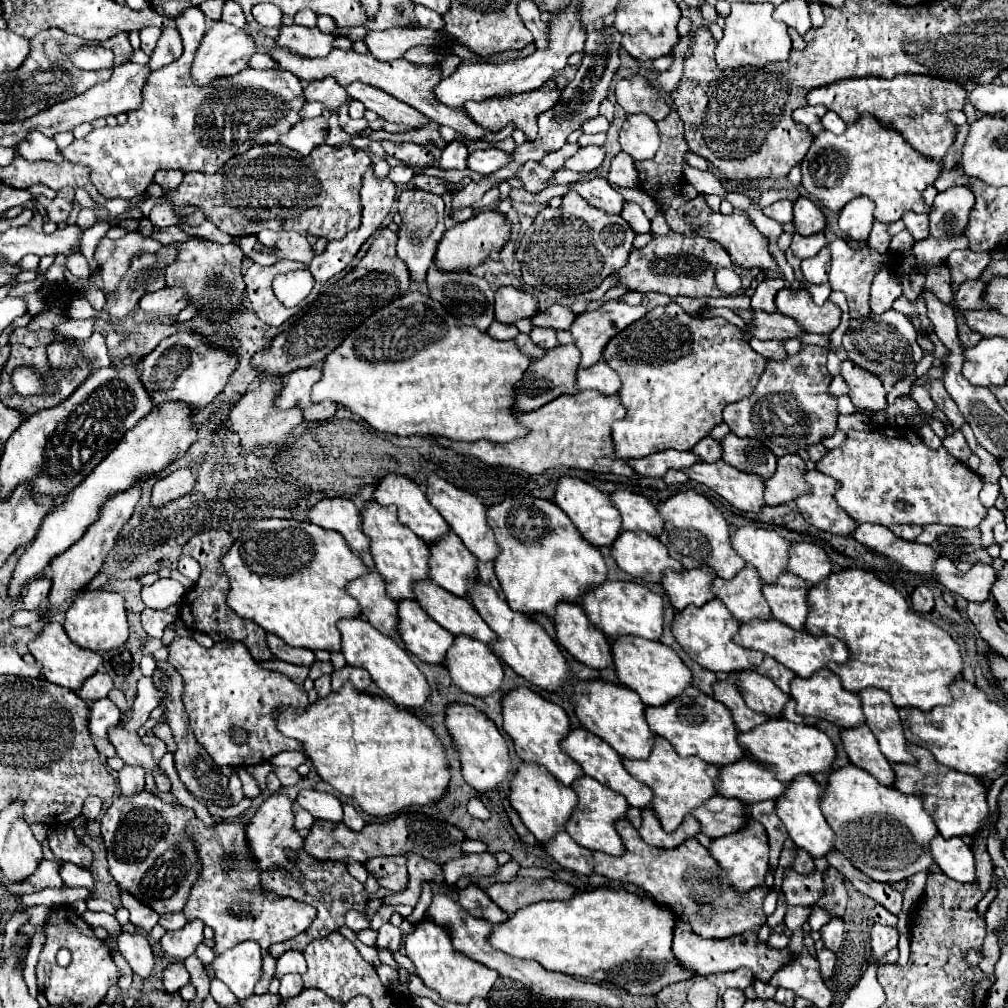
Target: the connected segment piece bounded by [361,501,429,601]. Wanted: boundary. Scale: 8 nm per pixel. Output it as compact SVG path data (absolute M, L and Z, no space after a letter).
M369 501L361 509L361 517L363 517L363 533L367 533L367 537L371 541L369 551L373 555L377 571L385 579L387 595L393 601L415 599L411 585L415 581L423 581L429 577L429 567L427 567L429 545L425 541L421 541L411 529L407 529L405 525L401 525L397 521L397 509L393 509L393 507L381 507L379 503Z

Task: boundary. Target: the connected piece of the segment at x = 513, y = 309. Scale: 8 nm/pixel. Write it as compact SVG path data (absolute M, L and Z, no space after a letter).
M499 287L495 293L495 319L499 323L515 323L537 313L537 301L531 293L515 287Z

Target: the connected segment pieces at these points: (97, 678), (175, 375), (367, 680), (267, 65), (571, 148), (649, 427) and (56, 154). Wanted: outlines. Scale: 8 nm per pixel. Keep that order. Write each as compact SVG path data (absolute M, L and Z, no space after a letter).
M97 671L93 677L89 677L83 687L77 691L77 695L85 701L97 701L107 697L107 693L113 689L113 681L105 671Z
M179 331L163 339L141 361L141 381L149 391L155 407L167 401L185 401L197 409L209 405L227 385L231 373L237 369L237 357L225 347L215 347L203 337Z
M345 665L343 669L333 671L331 679L333 679L331 685L333 685L335 691L343 685L343 681L351 681L355 685L355 689L367 689L371 685L371 677L369 677L369 673L365 669L361 669L361 667L349 667L349 665Z
M257 49L257 53L251 57L249 67L253 67L253 69L273 69L273 71L281 69L281 67L277 67L277 61L273 61L269 57L269 53L261 53L261 49Z
M567 143L565 147L561 147L561 149L553 151L553 153L547 153L547 155L543 157L541 165L545 165L547 169L557 171L557 169L563 167L563 163L565 163L573 153L577 153L577 149L579 149L579 143Z
M677 303L655 307L643 319L623 329L623 333L607 343L603 357L623 381L619 397L627 407L627 415L623 421L619 419L613 423L615 451L623 459L647 457L665 449L691 451L693 445L707 437L715 425L723 423L721 411L727 403L739 401L753 393L767 365L767 361L751 349L739 327L723 317L693 319Z
M39 131L29 133L29 137L25 137L15 149L27 161L41 161L41 159L53 161L53 163L63 161L63 155L61 155L61 149L57 147L57 143Z

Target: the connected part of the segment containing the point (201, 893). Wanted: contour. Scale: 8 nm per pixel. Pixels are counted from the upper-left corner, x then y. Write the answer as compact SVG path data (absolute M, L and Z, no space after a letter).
M195 817L193 823L187 825L187 835L195 839L203 871L199 875L199 881L191 887L189 901L183 909L185 917L201 919L207 927L213 929L215 953L227 951L239 941L259 941L263 975L255 986L254 993L268 993L276 967L276 959L268 952L269 947L273 943L281 943L303 933L315 919L315 907L301 901L277 897L259 889L261 871L257 869L257 863L251 859L249 847L245 843L245 827L241 823L219 823L213 829L209 829L203 825L201 819Z

